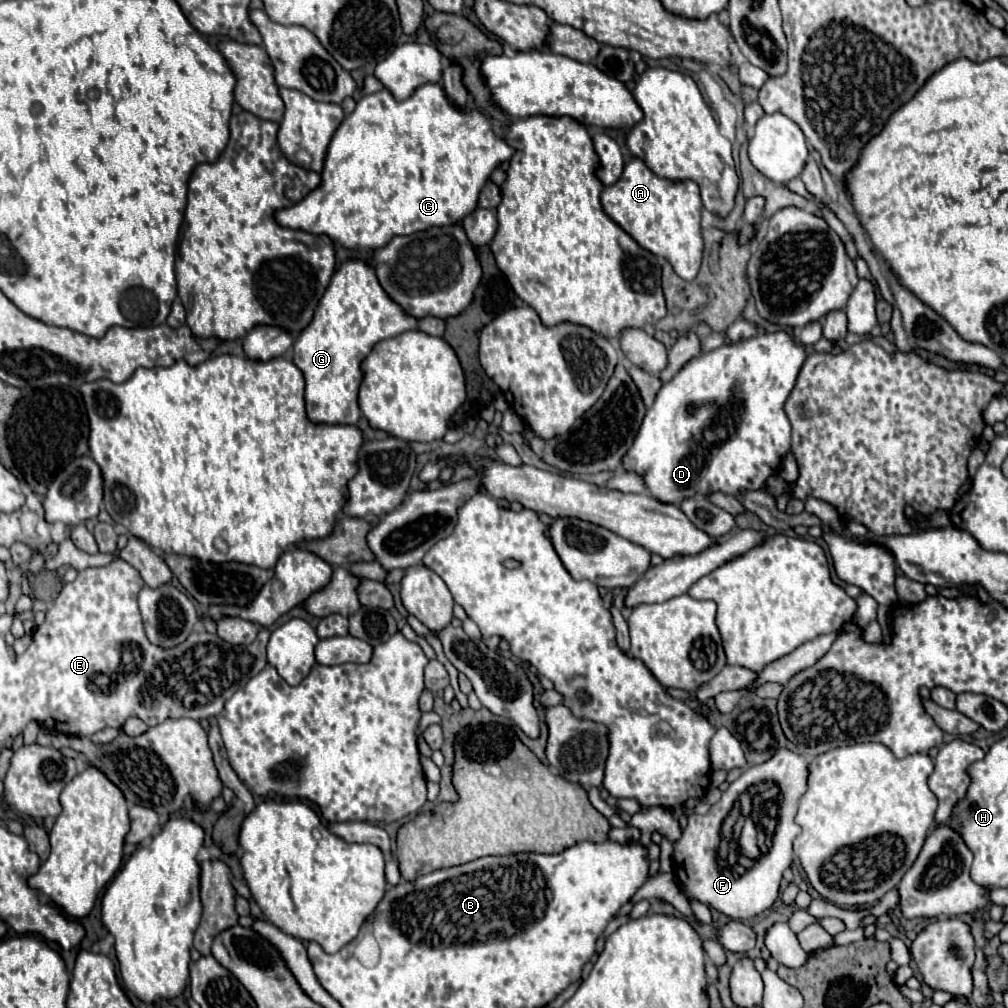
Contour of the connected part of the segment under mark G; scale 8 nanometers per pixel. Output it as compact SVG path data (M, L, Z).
M346 259L320 299L312 323L294 343L294 363L306 379L308 417L314 423L358 423L358 389L364 379L362 361L378 341L416 329L416 323L418 319L408 315L382 289L376 269L366 259Z

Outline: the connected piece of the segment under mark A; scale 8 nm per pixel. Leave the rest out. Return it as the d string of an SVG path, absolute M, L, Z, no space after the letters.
M638 157L624 167L620 181L602 191L604 213L616 221L640 247L670 261L674 271L690 281L696 277L702 261L702 233L700 233L700 189L694 181L670 181L652 173Z

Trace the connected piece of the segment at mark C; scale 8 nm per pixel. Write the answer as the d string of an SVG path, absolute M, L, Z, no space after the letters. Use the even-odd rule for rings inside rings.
M426 83L404 101L382 89L364 95L334 133L322 171L322 185L294 207L278 211L276 219L288 229L324 233L348 249L380 249L392 235L412 235L428 227L460 223L478 207L480 191L492 171L512 155L514 149L494 135L492 121L476 109L454 105L440 83Z

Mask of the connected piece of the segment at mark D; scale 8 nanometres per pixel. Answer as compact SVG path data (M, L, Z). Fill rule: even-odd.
M786 331L762 333L702 353L686 363L672 381L662 385L622 467L642 473L650 495L662 503L678 503L714 491L736 495L740 489L760 489L778 471L782 457L790 449L790 423L784 413L784 403L806 357L806 347L796 343Z

